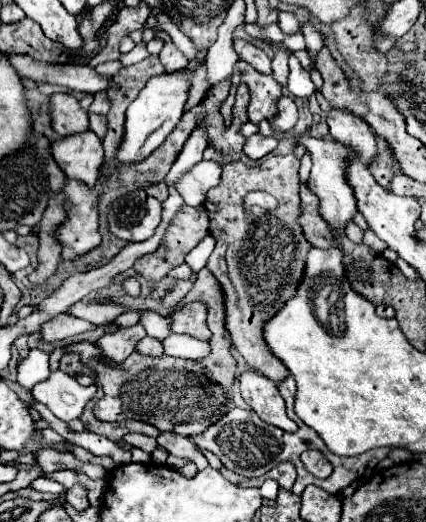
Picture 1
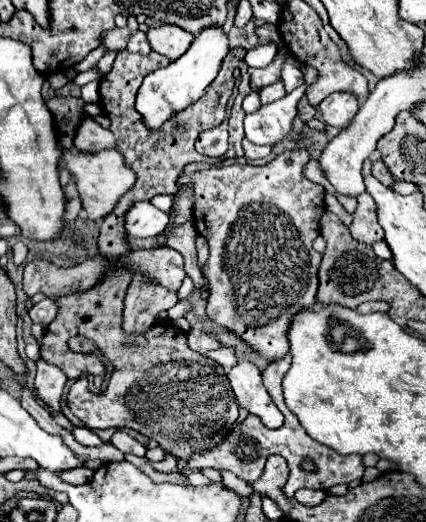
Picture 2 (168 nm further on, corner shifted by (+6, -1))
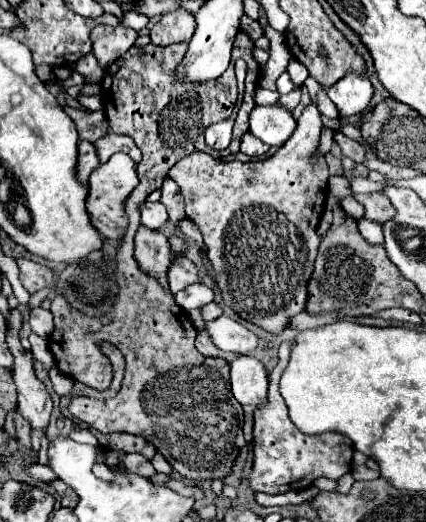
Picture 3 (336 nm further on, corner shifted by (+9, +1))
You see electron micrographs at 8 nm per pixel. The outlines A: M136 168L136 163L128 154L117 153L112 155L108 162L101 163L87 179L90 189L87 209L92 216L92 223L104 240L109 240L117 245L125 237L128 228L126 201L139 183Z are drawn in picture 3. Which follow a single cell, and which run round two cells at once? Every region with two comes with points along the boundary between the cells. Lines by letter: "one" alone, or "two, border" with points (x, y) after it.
A: one

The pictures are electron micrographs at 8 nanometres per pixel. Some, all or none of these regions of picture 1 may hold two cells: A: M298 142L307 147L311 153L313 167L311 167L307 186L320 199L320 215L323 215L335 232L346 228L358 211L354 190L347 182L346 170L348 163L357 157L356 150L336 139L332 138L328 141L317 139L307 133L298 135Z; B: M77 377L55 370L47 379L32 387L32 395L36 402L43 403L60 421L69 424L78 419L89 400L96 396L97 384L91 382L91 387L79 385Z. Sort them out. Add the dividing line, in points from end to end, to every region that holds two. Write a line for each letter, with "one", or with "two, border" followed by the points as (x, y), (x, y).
A: one
B: one

